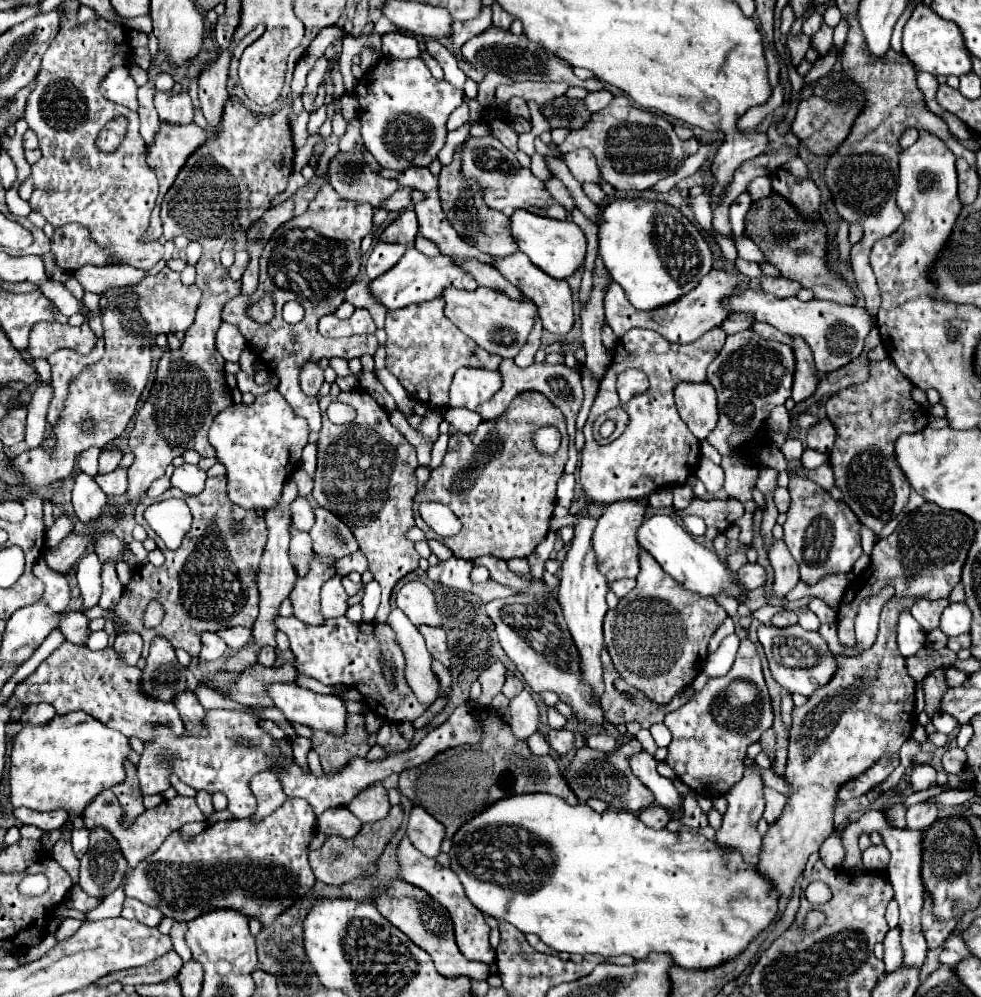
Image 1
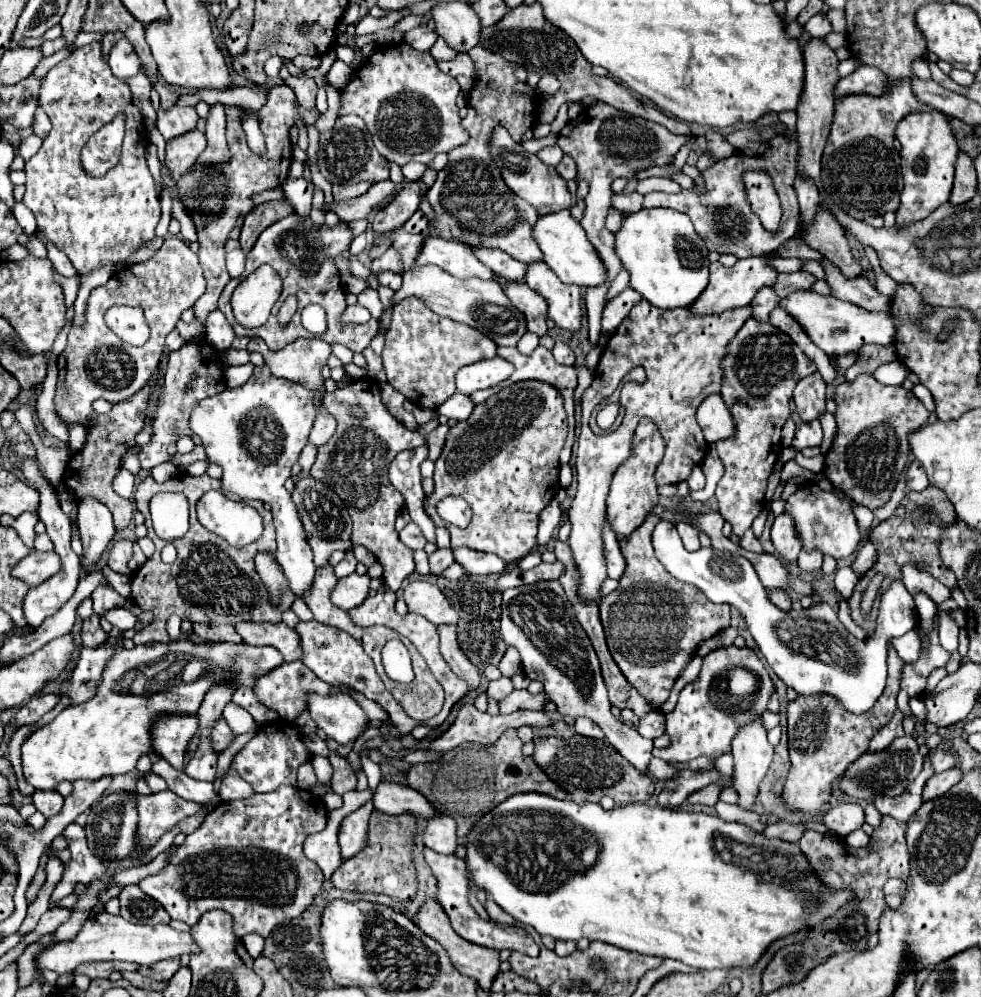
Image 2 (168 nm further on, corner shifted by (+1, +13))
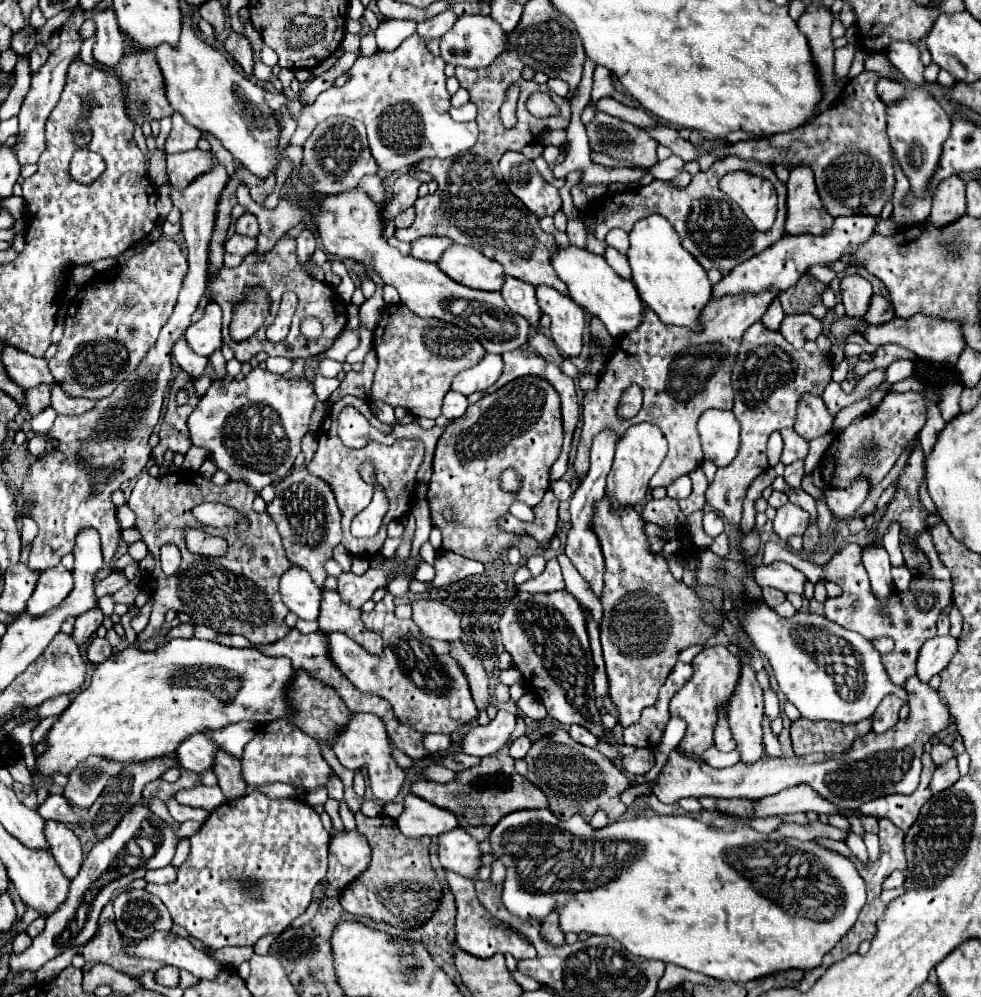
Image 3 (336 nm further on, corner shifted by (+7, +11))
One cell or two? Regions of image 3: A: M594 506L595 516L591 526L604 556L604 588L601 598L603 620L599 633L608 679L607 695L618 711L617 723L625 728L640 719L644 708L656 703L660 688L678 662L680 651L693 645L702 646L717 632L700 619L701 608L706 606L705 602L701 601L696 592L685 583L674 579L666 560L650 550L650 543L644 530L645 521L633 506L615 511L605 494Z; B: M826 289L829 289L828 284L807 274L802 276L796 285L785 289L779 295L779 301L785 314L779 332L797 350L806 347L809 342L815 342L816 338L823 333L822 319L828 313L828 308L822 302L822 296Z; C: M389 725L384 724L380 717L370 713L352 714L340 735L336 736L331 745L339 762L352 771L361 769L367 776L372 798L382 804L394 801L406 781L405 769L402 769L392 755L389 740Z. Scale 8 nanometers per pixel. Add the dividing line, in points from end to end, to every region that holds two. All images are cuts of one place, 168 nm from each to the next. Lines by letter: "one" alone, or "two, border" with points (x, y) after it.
A: one
B: two, border (785, 315), (809, 313), (821, 320)
C: one

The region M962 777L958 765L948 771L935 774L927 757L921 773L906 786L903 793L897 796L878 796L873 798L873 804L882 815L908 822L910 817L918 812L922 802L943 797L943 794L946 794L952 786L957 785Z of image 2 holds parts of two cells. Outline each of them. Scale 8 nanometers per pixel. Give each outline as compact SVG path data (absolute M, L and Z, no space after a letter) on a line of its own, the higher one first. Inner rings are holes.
M925 758L921 773L911 781L903 793L897 796L878 796L873 798L875 808L882 815L894 817L898 821L908 822L914 813L918 812L922 805L922 793L926 781L935 775L933 766L930 764L929 758Z
M954 766L948 771L944 771L939 774L932 775L928 781L926 781L922 800L923 802L930 801L937 797L943 797L954 785L957 785L961 781L963 775L959 769L959 766Z

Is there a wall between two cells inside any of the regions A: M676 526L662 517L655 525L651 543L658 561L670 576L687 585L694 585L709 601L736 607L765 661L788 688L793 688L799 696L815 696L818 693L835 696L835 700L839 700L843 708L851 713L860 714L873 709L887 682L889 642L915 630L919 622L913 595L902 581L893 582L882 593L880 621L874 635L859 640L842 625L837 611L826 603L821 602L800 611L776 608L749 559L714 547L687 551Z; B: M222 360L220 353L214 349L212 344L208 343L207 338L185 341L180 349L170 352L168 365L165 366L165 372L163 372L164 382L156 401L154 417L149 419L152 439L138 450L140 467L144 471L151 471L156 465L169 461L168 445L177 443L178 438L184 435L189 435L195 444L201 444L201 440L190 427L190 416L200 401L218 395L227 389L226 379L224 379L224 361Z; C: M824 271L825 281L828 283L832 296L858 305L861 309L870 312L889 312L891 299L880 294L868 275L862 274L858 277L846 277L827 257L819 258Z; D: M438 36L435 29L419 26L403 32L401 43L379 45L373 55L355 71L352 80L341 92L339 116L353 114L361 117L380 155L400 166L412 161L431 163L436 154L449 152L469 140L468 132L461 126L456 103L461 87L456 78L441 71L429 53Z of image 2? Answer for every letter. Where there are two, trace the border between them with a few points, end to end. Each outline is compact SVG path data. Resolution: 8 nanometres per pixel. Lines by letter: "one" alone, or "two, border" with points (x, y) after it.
A: one
B: one
C: one
D: two, border (402, 41), (412, 48), (428, 52)

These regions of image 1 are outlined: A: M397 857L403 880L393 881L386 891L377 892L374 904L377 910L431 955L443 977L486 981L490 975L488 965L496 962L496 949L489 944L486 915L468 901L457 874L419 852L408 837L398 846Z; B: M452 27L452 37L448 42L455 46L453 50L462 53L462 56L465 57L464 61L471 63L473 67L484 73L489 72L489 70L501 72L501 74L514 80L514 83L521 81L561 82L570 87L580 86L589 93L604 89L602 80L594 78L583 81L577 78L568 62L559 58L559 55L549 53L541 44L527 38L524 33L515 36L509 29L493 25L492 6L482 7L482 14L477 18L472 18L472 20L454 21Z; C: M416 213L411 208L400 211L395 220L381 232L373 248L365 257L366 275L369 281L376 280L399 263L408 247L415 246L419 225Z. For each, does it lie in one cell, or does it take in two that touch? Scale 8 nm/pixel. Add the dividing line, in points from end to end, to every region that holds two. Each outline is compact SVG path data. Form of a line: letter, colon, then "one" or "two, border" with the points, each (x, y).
A: two, border (403, 880), (424, 890), (447, 912), (455, 944), (464, 956), (488, 964)
B: two, border (492, 24), (485, 32), (471, 37), (459, 49), (459, 52)
C: two, border (377, 240), (397, 242), (407, 247)

